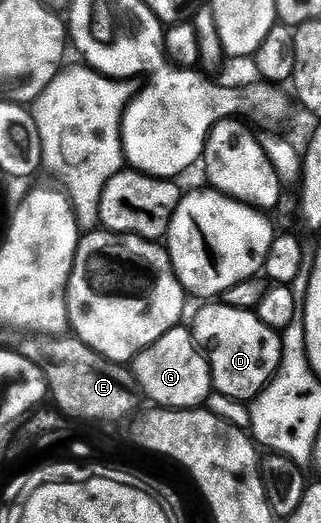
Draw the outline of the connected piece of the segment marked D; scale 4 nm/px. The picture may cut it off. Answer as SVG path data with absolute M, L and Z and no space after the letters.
M206 301L194 315L194 339L210 363L213 390L226 399L249 404L268 386L282 360L282 336L253 311L230 303Z

